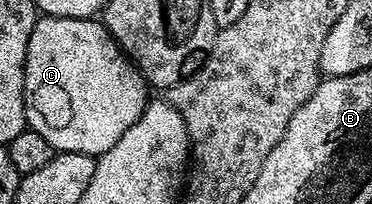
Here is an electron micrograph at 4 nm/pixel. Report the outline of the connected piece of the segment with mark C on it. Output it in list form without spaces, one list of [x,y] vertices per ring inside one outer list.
[[[37,17],[24,61],[24,121],[27,129],[50,140],[56,151],[93,156],[105,154],[122,140],[130,124],[142,116],[150,101],[148,93],[150,87],[143,74],[132,65],[131,58],[121,50],[103,21],[96,18]]]

